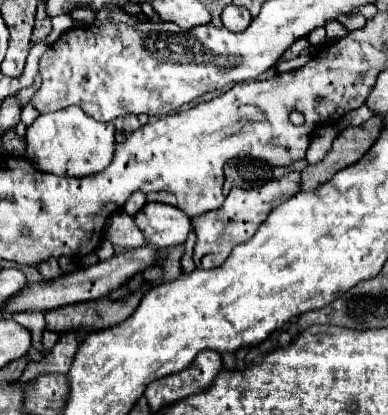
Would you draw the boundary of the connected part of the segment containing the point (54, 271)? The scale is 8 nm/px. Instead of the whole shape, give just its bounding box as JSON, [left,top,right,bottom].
[36,259,64,281]

